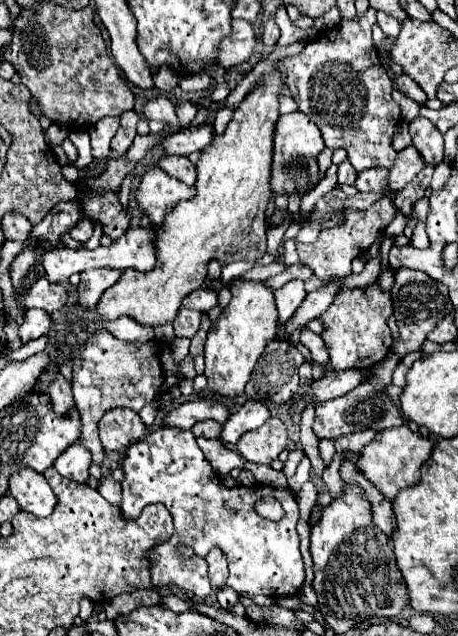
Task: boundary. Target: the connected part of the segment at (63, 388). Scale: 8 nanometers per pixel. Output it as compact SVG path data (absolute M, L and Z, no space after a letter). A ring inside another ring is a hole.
M58 372L54 376L54 380L50 382L50 388L48 388L48 394L52 396L52 404L56 408L56 412L60 416L64 416L68 410L74 408L74 402L72 402L72 392L70 392L70 382Z

